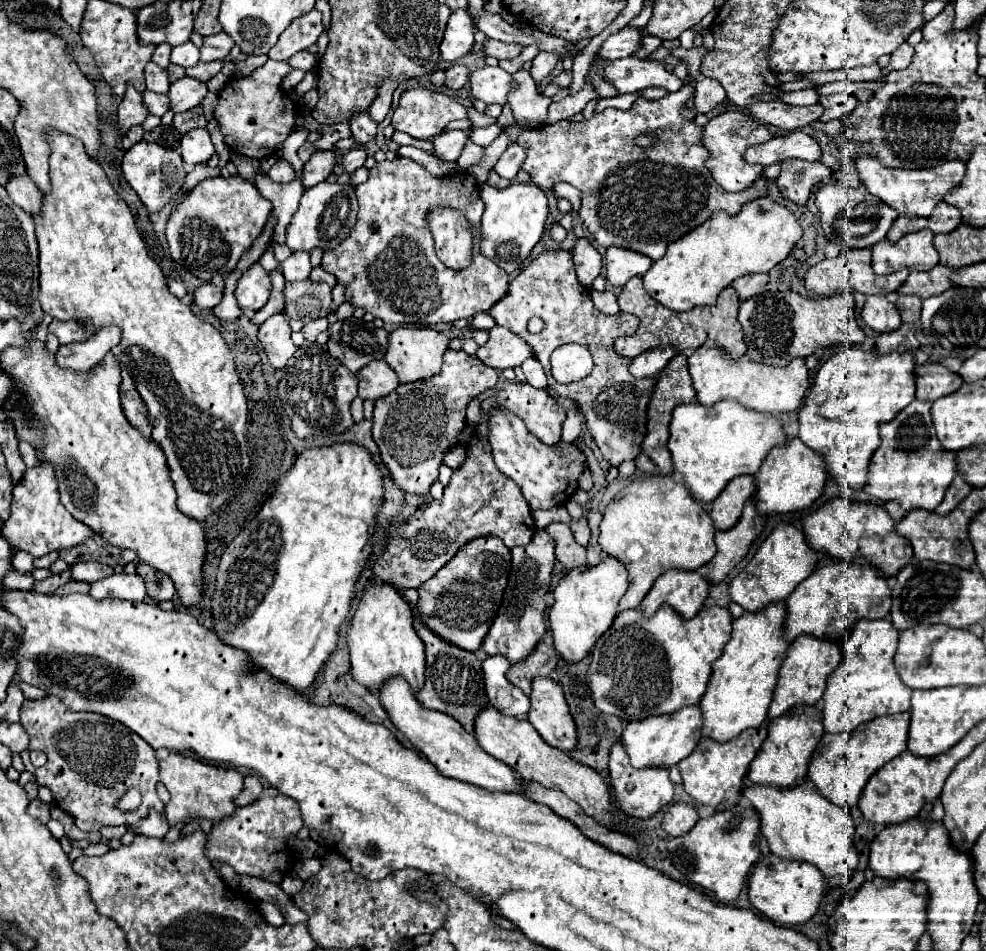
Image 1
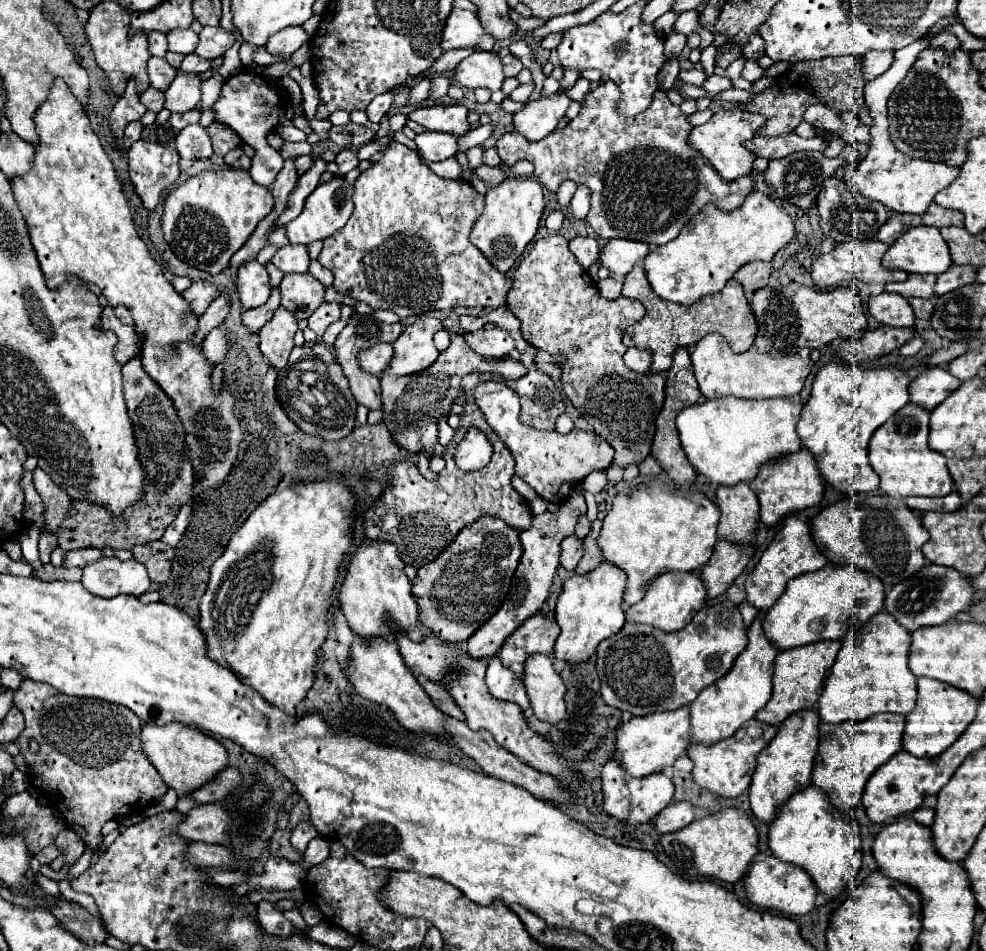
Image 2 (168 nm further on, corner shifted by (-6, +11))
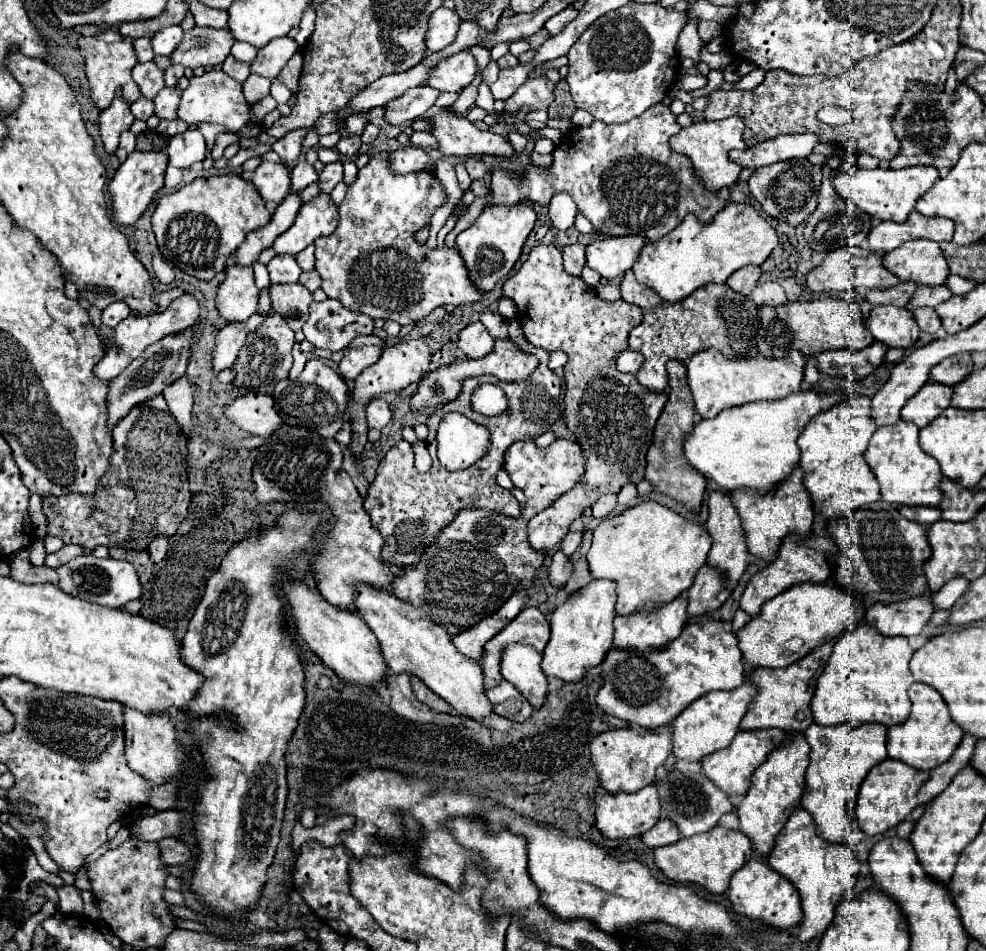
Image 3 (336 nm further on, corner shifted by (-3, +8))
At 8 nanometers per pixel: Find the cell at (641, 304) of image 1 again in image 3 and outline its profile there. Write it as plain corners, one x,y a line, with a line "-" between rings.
631,270
623,276
619,288
625,302
631,302
643,310
643,322
629,332
629,348
645,356
645,362
635,376
639,384
653,392
661,392
667,388
665,364
671,358
687,360
695,352
705,348
717,348
725,358
731,360
757,356
757,306
747,296
741,296
727,288
727,284
707,284
703,288
697,288
683,302
675,304
661,300
651,288
639,284

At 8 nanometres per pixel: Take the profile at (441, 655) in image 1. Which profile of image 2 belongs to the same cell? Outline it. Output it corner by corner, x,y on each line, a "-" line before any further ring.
416,677
416,679
418,679
418,683
420,683
420,687
428,693
428,697
432,699
432,703
434,703
442,713
446,713
446,715
450,715
450,717
454,717
454,719
464,721
464,713
456,707
454,699
446,693
444,687
428,681
426,677

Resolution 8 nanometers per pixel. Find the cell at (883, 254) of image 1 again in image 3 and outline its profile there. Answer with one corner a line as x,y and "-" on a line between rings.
909,240
907,244
901,244
899,248
895,248
895,252
887,252
883,266
893,272
899,282
917,282
917,284
925,284
925,286
939,286
947,282
949,276
949,268
947,268
947,260
943,250
939,248
937,242
933,240

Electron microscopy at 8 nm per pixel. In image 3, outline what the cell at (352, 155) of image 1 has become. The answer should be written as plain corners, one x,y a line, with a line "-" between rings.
341,162
327,164
319,174
319,188
321,192
331,192
341,180
343,180
343,164

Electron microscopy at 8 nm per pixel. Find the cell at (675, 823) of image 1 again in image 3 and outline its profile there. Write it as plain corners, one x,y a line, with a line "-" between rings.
661,818
661,820
655,824
655,828
647,830
641,838
643,838
643,842
645,842
649,848
657,848
657,846
673,844
673,842
677,842
681,836
679,836
679,828
675,828
675,824
671,824
671,820

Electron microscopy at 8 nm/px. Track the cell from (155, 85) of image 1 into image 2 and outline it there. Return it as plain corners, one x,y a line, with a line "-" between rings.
150,57
146,71
150,77
150,85
160,91
166,91
168,85
172,83
172,79
176,77
176,69
170,67
166,63
166,59
162,59
162,57

